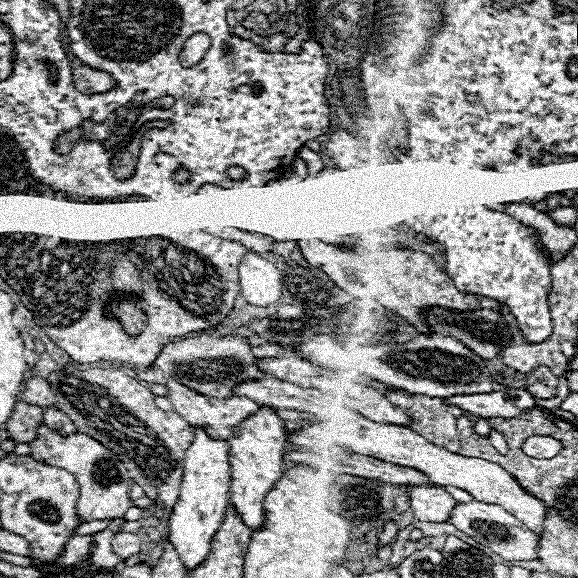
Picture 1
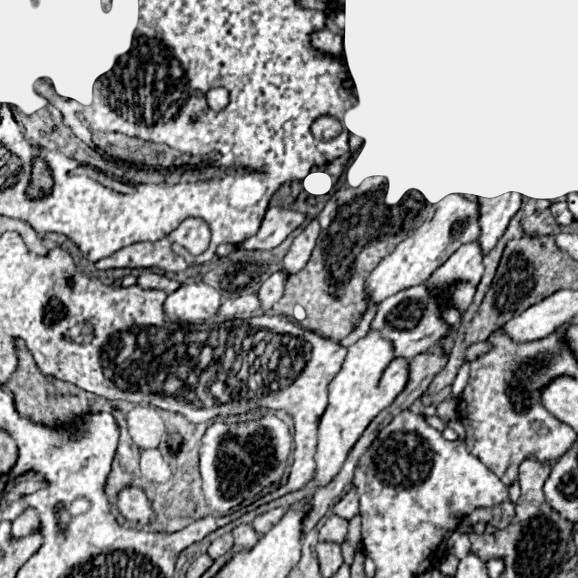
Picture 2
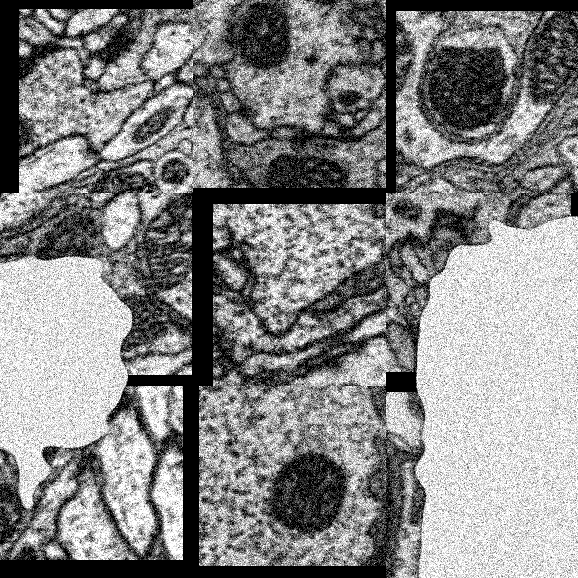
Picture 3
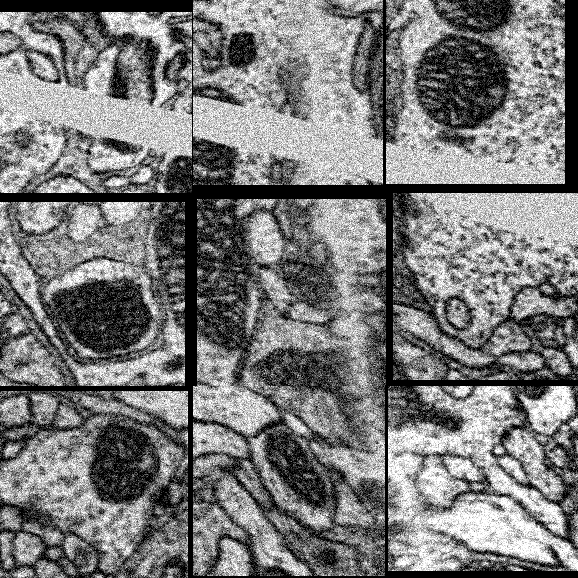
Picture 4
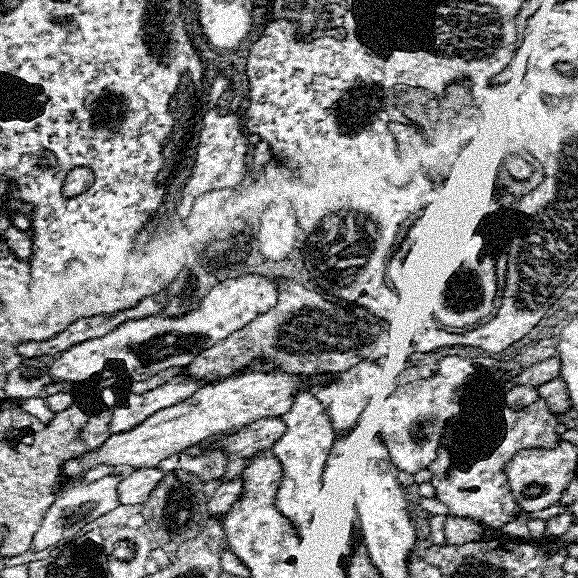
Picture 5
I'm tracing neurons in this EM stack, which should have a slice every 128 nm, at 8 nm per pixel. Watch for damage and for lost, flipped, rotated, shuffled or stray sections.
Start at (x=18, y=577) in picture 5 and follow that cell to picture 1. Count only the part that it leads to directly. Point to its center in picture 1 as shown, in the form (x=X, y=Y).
(x=520, y=577)

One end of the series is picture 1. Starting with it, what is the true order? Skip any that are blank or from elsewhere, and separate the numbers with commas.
1, 5, 3, 4, 2

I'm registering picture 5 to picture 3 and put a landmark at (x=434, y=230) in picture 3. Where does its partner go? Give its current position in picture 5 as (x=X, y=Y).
(x=443, y=44)

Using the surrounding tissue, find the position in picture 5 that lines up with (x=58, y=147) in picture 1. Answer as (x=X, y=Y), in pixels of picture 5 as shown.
(x=520, y=164)

